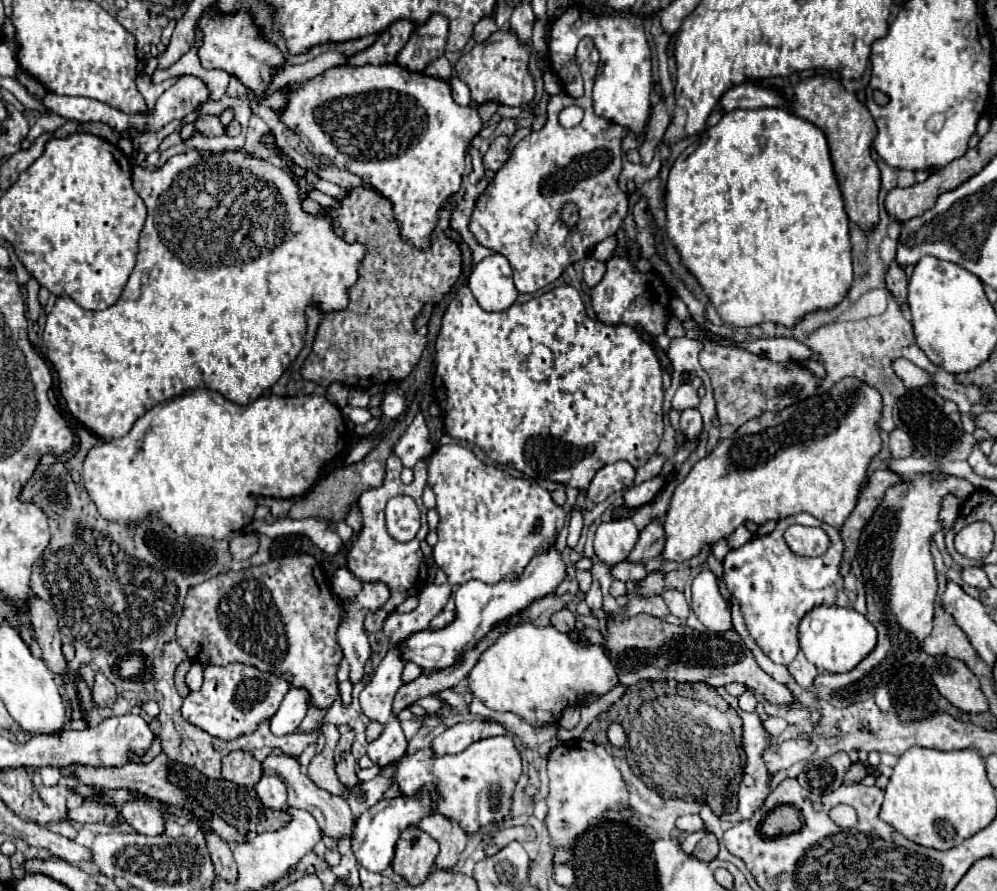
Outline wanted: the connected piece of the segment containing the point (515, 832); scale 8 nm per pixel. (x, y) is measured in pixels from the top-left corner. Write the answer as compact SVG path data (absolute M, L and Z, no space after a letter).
M524 825L524 827L506 827L502 829L494 839L492 843L488 845L486 853L488 855L496 855L500 849L504 849L504 845L512 843L512 841L520 841L520 843L526 843L526 841L534 841L536 839L536 831L530 827L530 825Z

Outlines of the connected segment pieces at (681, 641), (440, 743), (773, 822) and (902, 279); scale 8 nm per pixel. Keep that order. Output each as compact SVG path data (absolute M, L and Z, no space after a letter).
M636 615L626 623L620 619L610 619L606 639L612 651L612 665L616 667L620 683L626 687L646 679L674 679L678 683L702 681L710 687L722 687L738 681L748 685L752 691L764 693L764 697L772 703L792 703L790 691L758 667L752 653L734 629L726 633L698 633L690 627L664 623L652 615Z
M474 719L474 721L458 723L446 729L442 735L438 735L432 741L432 749L436 755L446 755L446 753L454 755L454 753L464 751L474 741L480 741L486 737L498 737L498 735L506 735L506 729L500 723Z
M780 805L766 815L760 831L764 837L778 837L778 835L796 833L800 831L800 827L802 827L800 811L792 805Z
M894 261L890 263L888 273L886 273L886 287L888 287L888 291L896 297L896 301L898 301L900 305L906 303L908 279L906 279L906 275L904 275L904 269L900 269Z

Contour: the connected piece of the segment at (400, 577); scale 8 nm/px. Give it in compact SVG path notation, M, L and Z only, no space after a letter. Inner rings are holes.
M390 455L388 461L386 461L386 477L384 477L384 483L378 487L378 489L368 489L366 493L360 495L358 503L360 503L360 511L362 511L362 517L364 517L364 525L362 525L362 531L358 533L358 539L354 541L352 549L348 551L348 569L352 571L352 575L388 575L388 588L390 590L390 598L376 613L368 615L364 619L364 629L374 633L374 631L380 631L386 617L396 609L396 605L400 605L404 599L406 599L406 591L408 591L408 597L410 595L418 595L424 587L426 587L426 579L428 579L428 569L426 569L426 561L424 561L424 555L420 551L420 543L424 541L426 533L428 533L428 523L426 523L426 507L422 505L422 489L428 481L428 467L426 467L426 461L420 459L416 465L414 465L414 481L410 485L404 485L400 481L400 471L402 471L402 463L396 455ZM394 495L410 495L420 513L422 513L422 527L418 531L418 535L408 541L408 543L400 543L396 541L388 529L386 529L386 521L384 521L384 507L386 507L386 501Z

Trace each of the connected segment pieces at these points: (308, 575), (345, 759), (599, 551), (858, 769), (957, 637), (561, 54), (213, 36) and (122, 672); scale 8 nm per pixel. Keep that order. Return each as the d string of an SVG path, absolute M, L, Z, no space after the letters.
M295 554L292 556L286 556L284 559L278 559L278 561L272 561L268 565L260 565L260 567L248 567L248 569L240 569L240 571L226 571L218 577L212 577L196 587L190 587L188 595L186 595L186 603L184 603L184 611L182 611L182 617L178 621L178 629L176 629L176 639L178 643L184 647L184 651L188 653L188 657L192 661L200 661L202 665L228 665L228 663L244 663L244 665L252 665L260 671L268 671L268 673L274 673L274 675L288 675L290 679L290 685L296 687L296 689L306 689L308 691L308 703L310 707L316 707L316 709L330 709L330 705L334 703L334 699L340 695L340 689L338 689L338 679L336 679L336 671L338 671L338 665L342 661L342 649L336 641L336 631L340 627L340 621L342 621L342 605L340 601L332 595L332 589L324 577L324 571L318 567L316 559L308 554Z
M344 751L340 755L340 761L336 763L336 775L338 779L348 787L358 787L358 777L356 777L356 759L352 757L350 751Z
M616 519L598 525L594 537L594 551L600 561L614 565L628 557L636 541L638 529L632 519Z
M854 763L854 765L848 769L848 773L846 773L846 777L844 777L844 783L846 783L846 785L860 783L864 777L866 777L866 767L864 767L862 763Z
M938 613L934 617L934 629L924 641L924 651L928 655L948 655L964 661L970 669L976 665L978 655L970 645L964 631L954 623L948 613Z
M570 7L566 13L550 23L550 59L552 71L558 73L558 79L564 83L564 89L572 97L582 95L582 75L578 73L576 65L576 47L580 39L590 37L600 51L600 65L594 81L594 113L612 121L616 125L626 127L636 139L642 139L642 133L648 125L652 103L652 61L650 61L650 47L644 35L644 25L640 17L628 13L616 15L590 15L584 7Z
M206 9L198 21L198 29L204 33L202 45L198 49L202 67L204 69L222 69L228 75L236 77L256 97L266 97L268 85L274 77L274 69L282 67L286 63L286 57L274 43L270 43L262 35L262 29L254 23L252 15L246 11L224 13L220 9L216 9L216 11Z
M126 657L118 663L118 675L122 679L142 677L144 675L144 657Z

